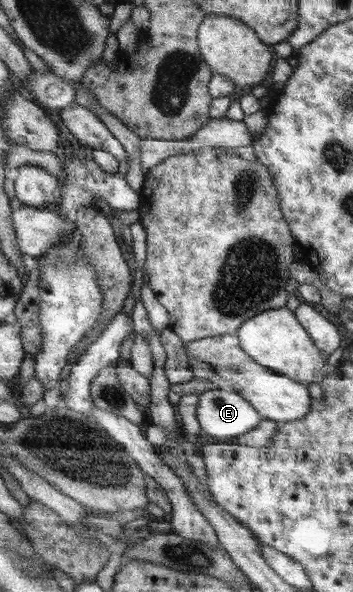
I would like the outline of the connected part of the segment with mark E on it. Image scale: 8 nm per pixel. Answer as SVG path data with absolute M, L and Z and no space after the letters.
M221 385L198 394L196 417L201 429L218 442L254 430L262 416L240 393Z

